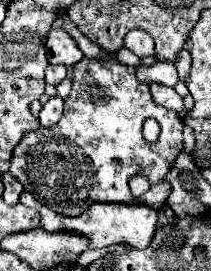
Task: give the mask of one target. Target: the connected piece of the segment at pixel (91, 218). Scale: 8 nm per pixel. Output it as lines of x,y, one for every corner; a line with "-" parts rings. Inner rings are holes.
27,191
21,193
21,203
31,207
31,209
39,209
39,213
41,213
41,229
47,229
49,233
57,233
57,231
79,233
79,235
83,235
87,239
89,249
101,249
101,247
109,247
109,245
115,245
115,243
131,243
137,249
147,247
151,237
153,237
153,233
155,233
157,221
159,221
157,211
147,207
147,205
141,205
141,203
135,205
135,207
121,205
121,203
91,205
91,209
87,209
87,213
83,213
79,217
63,217
63,215
47,209
39,201
35,201
33,195
27,193

